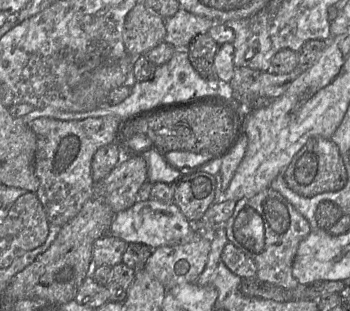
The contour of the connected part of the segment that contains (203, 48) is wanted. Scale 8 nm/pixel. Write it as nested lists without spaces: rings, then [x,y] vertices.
[[[208,33],[198,34],[187,46],[187,55],[191,65],[204,80],[217,78],[213,62],[219,46]]]

